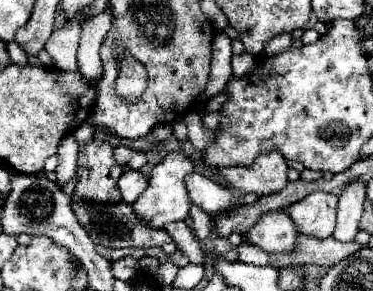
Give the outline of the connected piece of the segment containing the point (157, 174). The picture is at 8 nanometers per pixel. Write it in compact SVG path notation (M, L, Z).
M170 154L164 156L164 160L154 166L150 178L148 178L148 188L142 192L142 196L132 204L134 214L148 224L150 228L164 228L170 222L180 222L188 218L188 210L190 210L190 200L188 200L188 192L186 192L186 184L184 184L184 176L188 172L194 170L194 164L190 158L186 158L184 154Z

